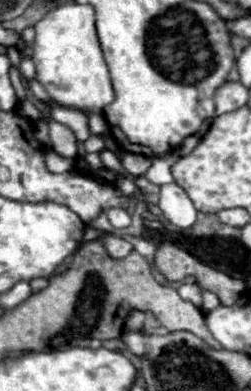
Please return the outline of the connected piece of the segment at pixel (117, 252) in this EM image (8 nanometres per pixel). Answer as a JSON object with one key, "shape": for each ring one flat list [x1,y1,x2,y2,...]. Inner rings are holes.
{"shape":[[105,235,105,247,107,247,107,253,113,257,113,259,123,259,133,247,129,241,121,239,121,237,115,237,115,235]]}

